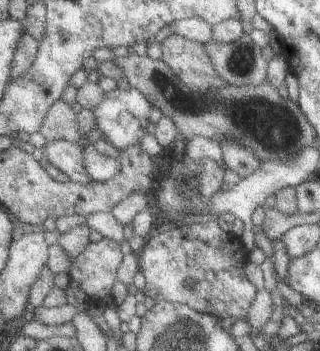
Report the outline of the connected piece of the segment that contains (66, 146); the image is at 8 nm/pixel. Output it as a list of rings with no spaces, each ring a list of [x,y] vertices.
[[[57,139],[46,142],[42,146],[42,153],[48,164],[64,172],[69,181],[82,185],[91,181],[82,167],[82,147],[77,141]]]

